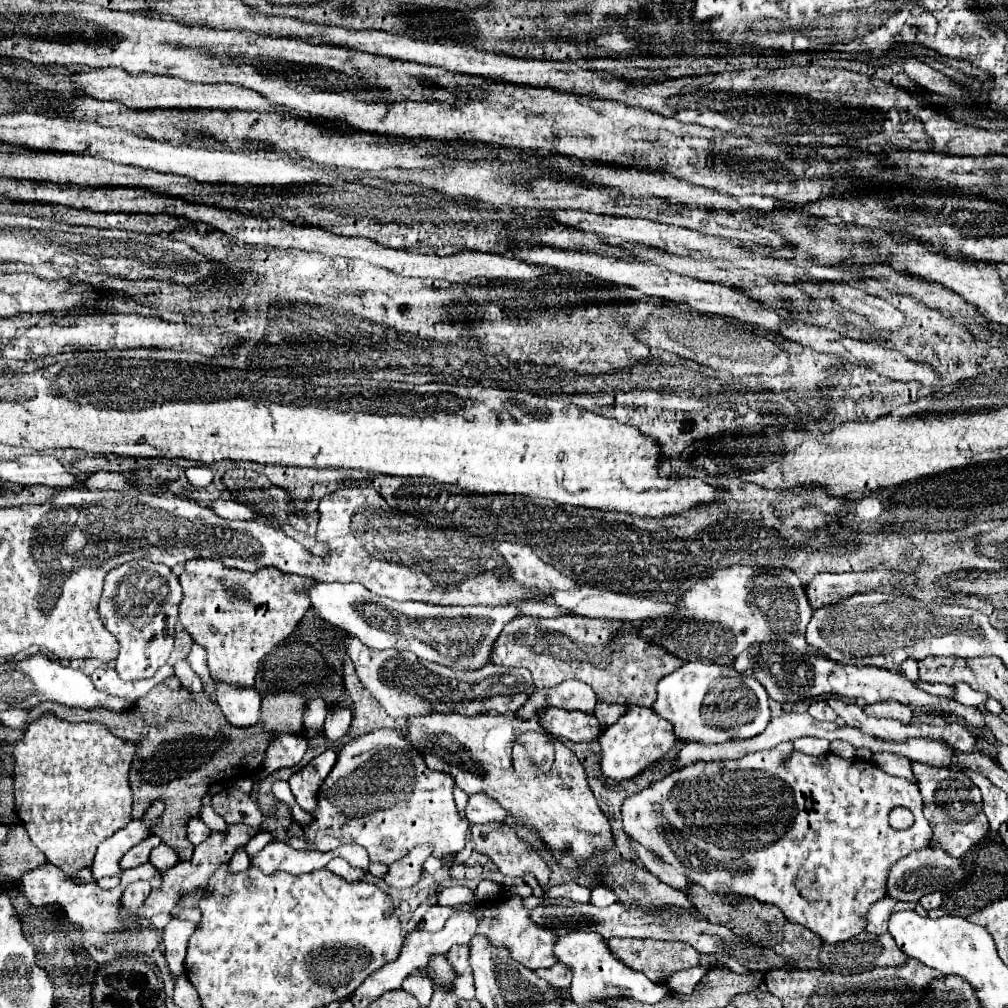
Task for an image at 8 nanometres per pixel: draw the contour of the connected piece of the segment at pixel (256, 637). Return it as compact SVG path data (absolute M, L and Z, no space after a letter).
M190 559L180 575L180 585L184 589L184 599L180 603L180 623L208 651L208 667L212 677L220 677L228 683L254 685L258 665L266 653L270 653L278 643L282 643L300 623L310 607L308 587L318 581L312 577L302 577L294 573L284 573L278 567L260 567L254 573L224 567L216 559Z

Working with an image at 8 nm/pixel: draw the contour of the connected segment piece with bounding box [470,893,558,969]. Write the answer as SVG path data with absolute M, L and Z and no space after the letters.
M512 893L500 895L496 901L474 905L470 909L470 913L480 913L476 935L488 937L490 945L494 945L494 947L508 949L512 959L526 965L528 969L552 967L554 963L558 963L556 961L558 957L554 955L554 945L558 941L558 935L554 931L550 931L550 927L544 927L544 925L538 925L532 921L530 911L522 905L520 895L512 895Z

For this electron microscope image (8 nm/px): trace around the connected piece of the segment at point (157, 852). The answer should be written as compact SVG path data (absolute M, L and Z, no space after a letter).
M162 843L162 845L158 845L158 847L152 849L152 853L150 853L150 863L152 863L158 871L162 871L162 869L170 869L170 867L174 867L176 863L180 863L180 857L176 855L176 851L174 851L172 847L168 847L166 843Z

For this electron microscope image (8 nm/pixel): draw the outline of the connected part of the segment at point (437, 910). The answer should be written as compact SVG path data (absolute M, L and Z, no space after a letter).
M434 905L430 907L430 911L426 913L426 917L416 925L418 931L430 931L430 933L436 933L440 927L446 925L448 917L458 913L460 909L456 907L448 907L448 905Z

